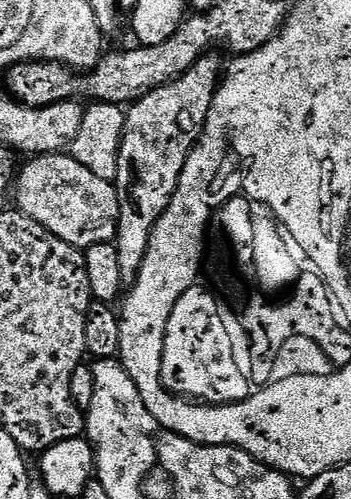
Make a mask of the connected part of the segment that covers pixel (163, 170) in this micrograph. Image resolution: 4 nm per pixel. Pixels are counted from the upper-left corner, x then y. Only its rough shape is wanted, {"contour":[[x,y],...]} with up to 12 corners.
{"contour":[[201,56],[125,111],[114,243],[125,286],[222,76]]}

